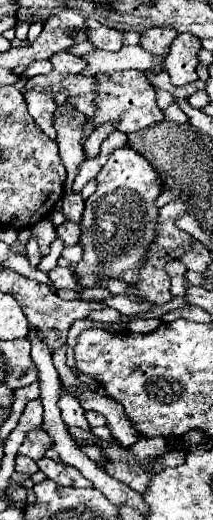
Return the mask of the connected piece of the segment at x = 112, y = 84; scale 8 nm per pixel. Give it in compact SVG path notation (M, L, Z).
M139 70L99 74L97 84L99 84L99 108L97 108L95 120L89 120L91 126L103 124L107 120L119 120L117 130L133 132L133 130L143 130L145 126L153 122L161 122L165 118L163 112L157 108L155 88L147 82L147 78Z

